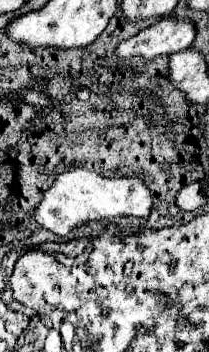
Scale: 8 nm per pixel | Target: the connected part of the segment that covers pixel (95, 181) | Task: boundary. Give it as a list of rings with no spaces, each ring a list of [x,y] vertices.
[[[70,169],[54,181],[54,185],[44,193],[42,203],[34,209],[36,221],[56,233],[58,237],[66,237],[68,231],[82,227],[86,223],[104,221],[104,219],[116,219],[116,217],[140,217],[146,219],[152,211],[152,193],[138,177],[120,177],[120,179],[108,179],[98,173],[86,171],[86,169]]]

